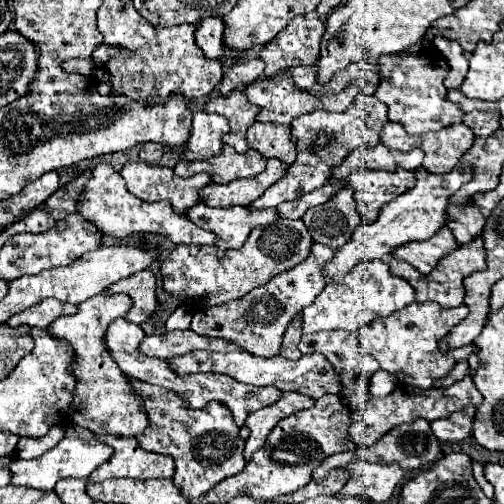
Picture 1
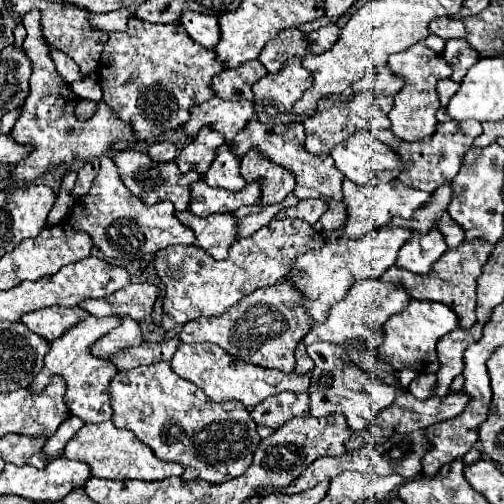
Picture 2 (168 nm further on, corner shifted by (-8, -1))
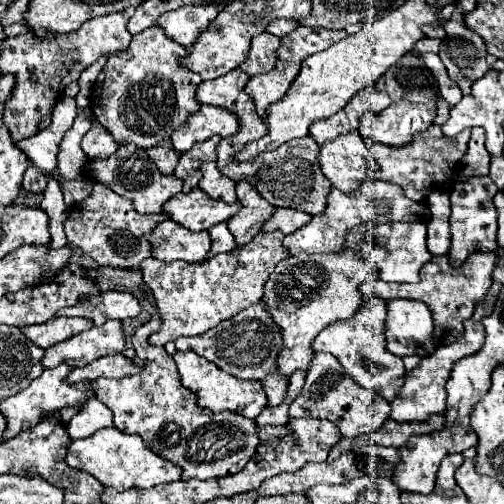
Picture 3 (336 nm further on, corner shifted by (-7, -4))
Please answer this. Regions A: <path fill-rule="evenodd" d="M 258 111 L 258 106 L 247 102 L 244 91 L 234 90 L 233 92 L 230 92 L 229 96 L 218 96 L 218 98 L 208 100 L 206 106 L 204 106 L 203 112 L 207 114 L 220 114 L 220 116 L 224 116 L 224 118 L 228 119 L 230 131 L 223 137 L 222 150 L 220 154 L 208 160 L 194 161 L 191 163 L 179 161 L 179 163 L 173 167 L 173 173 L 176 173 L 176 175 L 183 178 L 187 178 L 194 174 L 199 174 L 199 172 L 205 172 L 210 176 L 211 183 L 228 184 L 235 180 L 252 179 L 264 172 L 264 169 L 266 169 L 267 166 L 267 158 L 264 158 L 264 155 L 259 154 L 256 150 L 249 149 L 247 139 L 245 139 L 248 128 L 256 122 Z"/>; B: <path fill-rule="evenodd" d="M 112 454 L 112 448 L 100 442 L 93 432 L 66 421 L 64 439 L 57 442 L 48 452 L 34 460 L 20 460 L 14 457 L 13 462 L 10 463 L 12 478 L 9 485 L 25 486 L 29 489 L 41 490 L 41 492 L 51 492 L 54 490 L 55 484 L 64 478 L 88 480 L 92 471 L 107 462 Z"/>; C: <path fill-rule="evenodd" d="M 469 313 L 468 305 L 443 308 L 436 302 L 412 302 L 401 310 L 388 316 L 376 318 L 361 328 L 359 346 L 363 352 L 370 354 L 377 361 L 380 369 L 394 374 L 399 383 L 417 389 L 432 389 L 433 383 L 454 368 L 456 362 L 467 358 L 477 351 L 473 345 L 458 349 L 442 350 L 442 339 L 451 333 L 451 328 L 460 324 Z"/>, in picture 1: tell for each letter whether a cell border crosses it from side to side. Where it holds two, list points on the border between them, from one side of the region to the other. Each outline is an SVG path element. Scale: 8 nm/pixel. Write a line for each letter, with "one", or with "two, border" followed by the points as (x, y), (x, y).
A: two, border (223, 144), (227, 143), (240, 153), (248, 149)
B: one
C: one

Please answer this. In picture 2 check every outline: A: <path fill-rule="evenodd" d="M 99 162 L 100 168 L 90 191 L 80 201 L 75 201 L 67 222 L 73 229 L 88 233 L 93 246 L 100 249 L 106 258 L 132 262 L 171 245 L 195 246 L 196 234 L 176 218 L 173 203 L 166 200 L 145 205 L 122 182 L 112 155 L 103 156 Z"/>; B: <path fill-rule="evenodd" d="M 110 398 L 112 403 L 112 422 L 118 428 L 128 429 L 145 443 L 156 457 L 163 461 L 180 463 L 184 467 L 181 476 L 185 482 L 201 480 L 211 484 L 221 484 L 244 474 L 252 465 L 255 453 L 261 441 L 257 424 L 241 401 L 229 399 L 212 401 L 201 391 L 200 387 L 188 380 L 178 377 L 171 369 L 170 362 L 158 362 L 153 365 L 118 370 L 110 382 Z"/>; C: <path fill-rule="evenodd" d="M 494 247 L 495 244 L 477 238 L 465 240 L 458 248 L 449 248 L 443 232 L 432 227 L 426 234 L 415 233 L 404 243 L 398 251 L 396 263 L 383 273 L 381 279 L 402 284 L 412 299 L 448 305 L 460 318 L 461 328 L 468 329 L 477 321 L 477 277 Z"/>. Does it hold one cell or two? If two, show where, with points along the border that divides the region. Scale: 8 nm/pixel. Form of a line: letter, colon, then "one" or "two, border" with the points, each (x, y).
A: one
B: one
C: two, border (449, 248), (425, 274), (418, 274), (395, 264)

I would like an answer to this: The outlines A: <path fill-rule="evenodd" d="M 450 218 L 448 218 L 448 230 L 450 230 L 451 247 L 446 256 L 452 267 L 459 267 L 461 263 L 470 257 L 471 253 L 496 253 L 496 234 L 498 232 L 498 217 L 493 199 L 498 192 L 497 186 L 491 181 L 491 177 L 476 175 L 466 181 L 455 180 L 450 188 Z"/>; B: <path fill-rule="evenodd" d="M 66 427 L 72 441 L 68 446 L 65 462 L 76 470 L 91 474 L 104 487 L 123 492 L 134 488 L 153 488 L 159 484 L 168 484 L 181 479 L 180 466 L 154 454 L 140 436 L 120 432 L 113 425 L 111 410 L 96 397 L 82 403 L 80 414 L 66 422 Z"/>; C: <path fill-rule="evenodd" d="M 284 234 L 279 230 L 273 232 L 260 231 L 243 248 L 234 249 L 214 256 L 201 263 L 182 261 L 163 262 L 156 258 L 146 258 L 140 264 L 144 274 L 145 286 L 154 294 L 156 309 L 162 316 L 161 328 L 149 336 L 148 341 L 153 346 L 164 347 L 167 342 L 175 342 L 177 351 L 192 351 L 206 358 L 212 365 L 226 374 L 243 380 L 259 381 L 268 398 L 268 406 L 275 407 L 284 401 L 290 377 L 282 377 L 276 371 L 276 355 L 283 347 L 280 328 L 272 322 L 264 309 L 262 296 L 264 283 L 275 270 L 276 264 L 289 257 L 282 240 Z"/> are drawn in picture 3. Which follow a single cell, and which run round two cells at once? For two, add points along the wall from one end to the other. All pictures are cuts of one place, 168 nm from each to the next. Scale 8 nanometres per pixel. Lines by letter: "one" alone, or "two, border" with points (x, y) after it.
A: one
B: two, border (112, 425), (102, 427), (86, 437), (72, 439)
C: two, border (261, 301), (256, 301), (233, 316), (220, 321), (197, 335), (181, 336), (175, 342)

